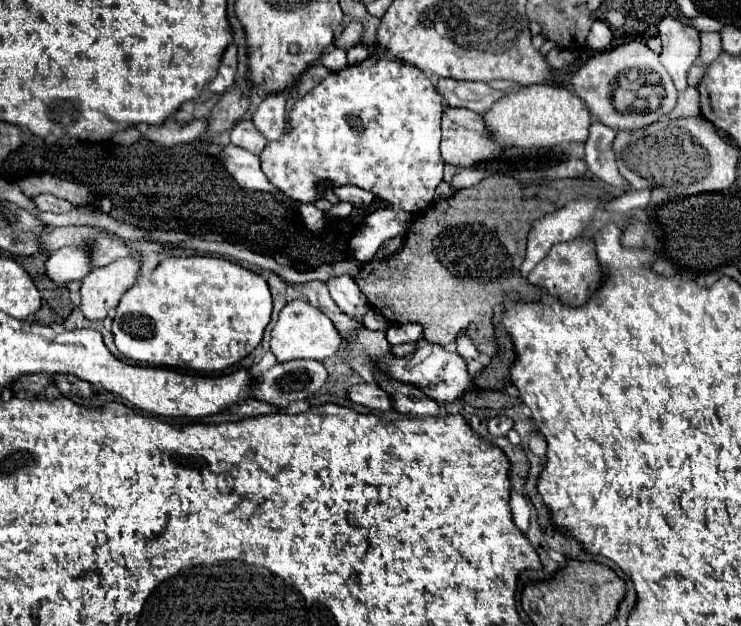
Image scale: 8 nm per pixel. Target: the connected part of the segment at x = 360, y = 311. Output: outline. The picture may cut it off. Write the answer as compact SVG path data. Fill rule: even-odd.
M350 274L332 276L326 280L326 286L332 300L340 306L344 314L356 320L362 320L362 316L368 312L368 302L366 302L366 296L358 290L358 284Z

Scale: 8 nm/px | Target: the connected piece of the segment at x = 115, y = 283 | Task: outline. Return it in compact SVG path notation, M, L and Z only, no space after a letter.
M118 258L116 262L92 270L82 280L80 310L88 320L104 320L120 302L120 296L136 282L142 262L138 258Z

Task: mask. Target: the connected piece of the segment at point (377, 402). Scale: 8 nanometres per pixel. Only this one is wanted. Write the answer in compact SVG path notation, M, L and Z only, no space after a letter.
M356 384L348 388L348 398L368 410L392 410L392 396L384 394L376 384Z

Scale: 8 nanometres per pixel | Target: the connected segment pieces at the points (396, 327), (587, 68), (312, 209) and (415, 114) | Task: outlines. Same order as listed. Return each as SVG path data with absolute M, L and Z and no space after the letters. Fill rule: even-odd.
M408 322L408 324L392 324L386 332L386 338L392 346L404 344L404 342L414 342L422 336L422 326Z
M628 42L628 44L622 44L622 46L616 46L612 50L604 50L596 56L592 56L590 60L586 60L578 70L570 72L568 74L570 80L570 88L572 92L586 104L586 108L590 110L590 114L600 120L602 124L606 124L608 128L612 130L638 130L638 128L644 128L652 122L658 122L662 120L676 104L676 88L672 86L672 78L668 76L668 72L664 70L664 66L658 62L658 56L656 52L652 52L650 48L646 48L644 42ZM634 68L642 68L642 72L650 72L650 74L658 74L660 76L660 90L664 90L664 98L656 100L658 106L654 106L652 110L628 110L628 112L618 112L614 106L612 106L612 90L614 86L618 84L618 76L622 72L628 72L628 70L634 70Z
M300 204L300 214L302 214L304 224L310 230L314 230L314 232L322 230L322 226L324 226L324 212L320 212L314 204Z
M370 56L360 64L328 74L314 90L294 104L294 110L290 112L292 130L282 140L268 142L260 154L262 172L276 188L298 202L314 202L320 182L326 182L326 186L352 184L384 198L394 208L416 214L434 202L434 192L442 182L442 112L442 98L422 70L400 60Z

